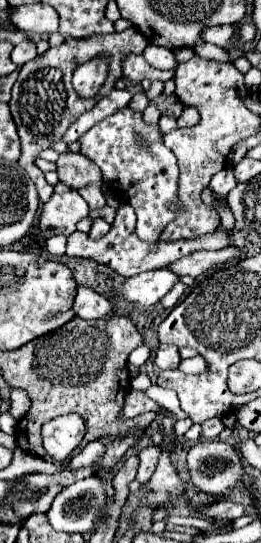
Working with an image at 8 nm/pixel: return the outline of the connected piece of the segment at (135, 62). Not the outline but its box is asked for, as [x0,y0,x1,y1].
[121,54,175,84]

